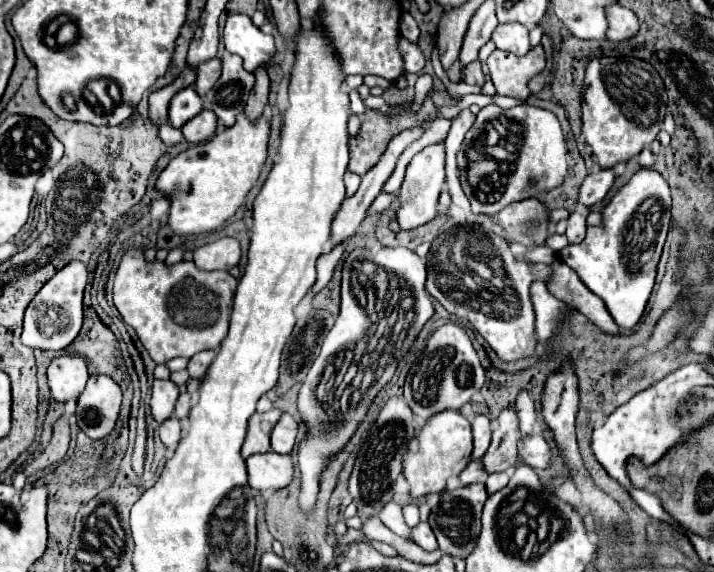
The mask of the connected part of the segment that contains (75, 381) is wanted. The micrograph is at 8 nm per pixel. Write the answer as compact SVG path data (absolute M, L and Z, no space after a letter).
M58 356L48 366L48 386L58 402L76 400L88 380L82 356Z

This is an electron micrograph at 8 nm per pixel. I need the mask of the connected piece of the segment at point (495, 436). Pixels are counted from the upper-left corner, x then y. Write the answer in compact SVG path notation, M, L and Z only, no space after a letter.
M506 408L500 412L498 420L492 426L492 442L486 450L486 454L480 458L480 464L486 472L486 476L494 472L508 472L514 470L516 464L520 464L518 454L518 416L512 408Z

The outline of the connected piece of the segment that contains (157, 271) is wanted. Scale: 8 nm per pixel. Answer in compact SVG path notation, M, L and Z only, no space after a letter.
M130 246L124 256L120 258L120 264L116 268L116 278L112 286L112 300L118 308L122 320L134 328L138 334L142 346L148 350L150 358L156 364L166 364L168 360L176 356L192 358L194 354L202 350L216 350L224 336L228 334L228 320L232 310L232 300L236 292L236 278L228 272L214 270L214 272L202 272L198 268L188 268L188 262L178 264L164 264L164 262L146 262L142 248Z

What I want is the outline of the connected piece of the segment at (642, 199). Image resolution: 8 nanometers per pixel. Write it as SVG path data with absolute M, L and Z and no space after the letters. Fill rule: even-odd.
M642 168L604 206L602 224L600 226L588 226L588 234L586 234L584 242L568 244L560 252L560 260L566 262L580 276L580 280L586 284L586 288L590 292L594 292L596 296L600 296L604 300L614 322L620 328L624 328L626 332L632 332L632 328L640 322L644 308L648 304L648 298L652 294L656 270L658 270L658 260L662 254L664 238L666 238L668 228L670 228L670 200L672 198L670 198L668 182L658 172ZM654 212L660 214L660 220L654 222L654 226L658 228L658 236L656 236L656 244L654 244L654 258L648 264L644 264L638 272L632 272L626 264L624 234L626 234L628 226L632 224L632 220L636 218L636 214L654 214Z

